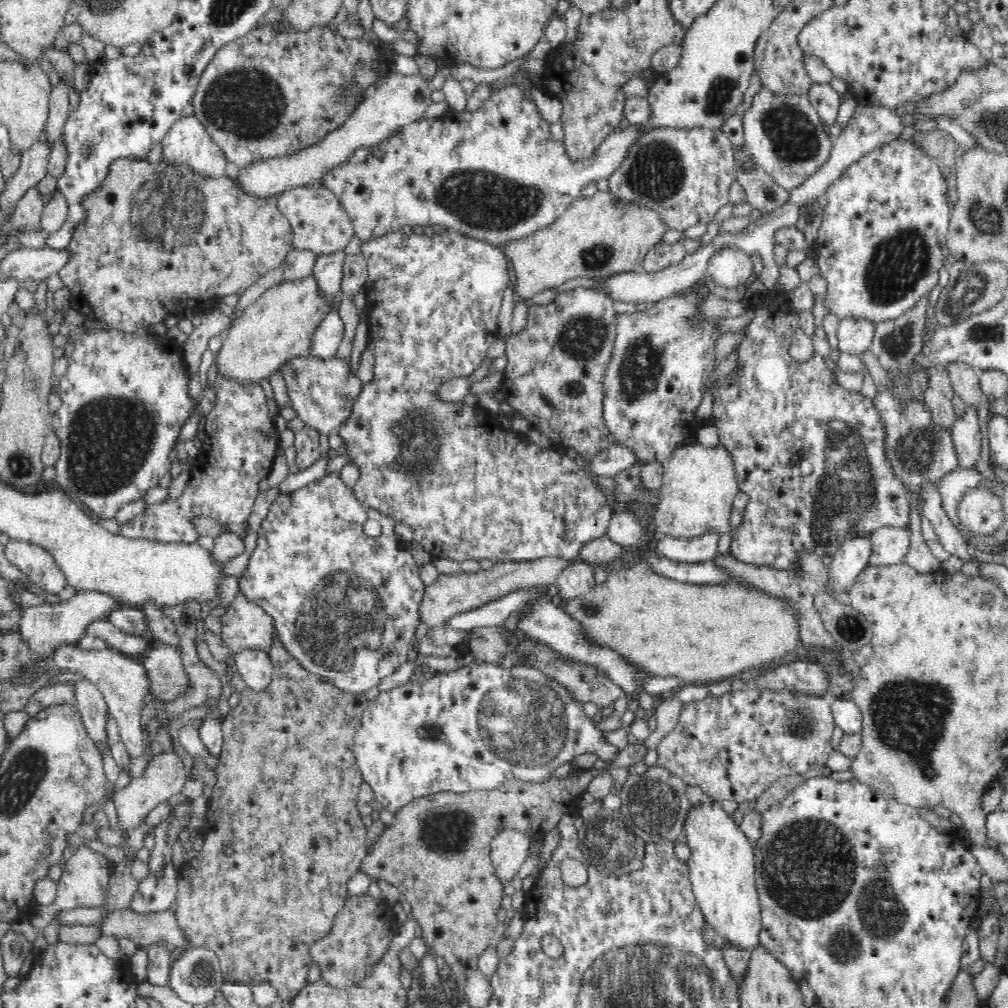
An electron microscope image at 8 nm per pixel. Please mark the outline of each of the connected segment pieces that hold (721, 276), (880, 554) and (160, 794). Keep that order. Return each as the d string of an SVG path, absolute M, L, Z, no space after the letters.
M727 244L710 255L704 274L710 276L714 284L733 289L746 284L752 276L752 260L746 251Z
M911 522L903 526L880 526L872 535L873 551L869 564L896 564L904 560L910 546Z
M168 751L150 757L144 774L126 786L112 792L113 803L122 823L122 829L128 833L131 829L143 826L143 818L157 804L167 802L173 794L178 794L186 784L186 764L178 754Z

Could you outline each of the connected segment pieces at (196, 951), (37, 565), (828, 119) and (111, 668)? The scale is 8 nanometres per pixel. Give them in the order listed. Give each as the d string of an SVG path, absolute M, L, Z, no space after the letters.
M190 947L181 958L173 962L168 984L177 996L193 1006L219 998L226 980L218 955L207 948Z
M27 541L8 543L6 555L9 561L24 571L44 591L59 593L67 584L49 552Z
M811 80L809 88L804 95L817 112L823 128L834 126L838 107L842 103L842 96L830 86L830 83L818 84L816 81Z
M64 641L50 652L49 659L54 660L58 668L82 674L87 682L100 689L107 702L107 712L116 718L128 753L134 756L141 755L146 746L140 718L142 708L146 704L147 680L139 658L127 656L112 648L84 650L80 648L79 641Z

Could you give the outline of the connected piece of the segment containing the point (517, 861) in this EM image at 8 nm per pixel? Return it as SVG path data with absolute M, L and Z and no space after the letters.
M504 829L501 830L491 842L491 860L495 874L500 881L512 881L521 869L521 866L529 858L530 841L533 840L529 830Z

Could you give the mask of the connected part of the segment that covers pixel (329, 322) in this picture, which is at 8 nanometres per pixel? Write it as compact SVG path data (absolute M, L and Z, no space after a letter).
M334 310L334 312L326 314L322 324L316 328L308 353L320 355L320 358L332 358L332 355L336 355L343 335L344 322L338 310Z

